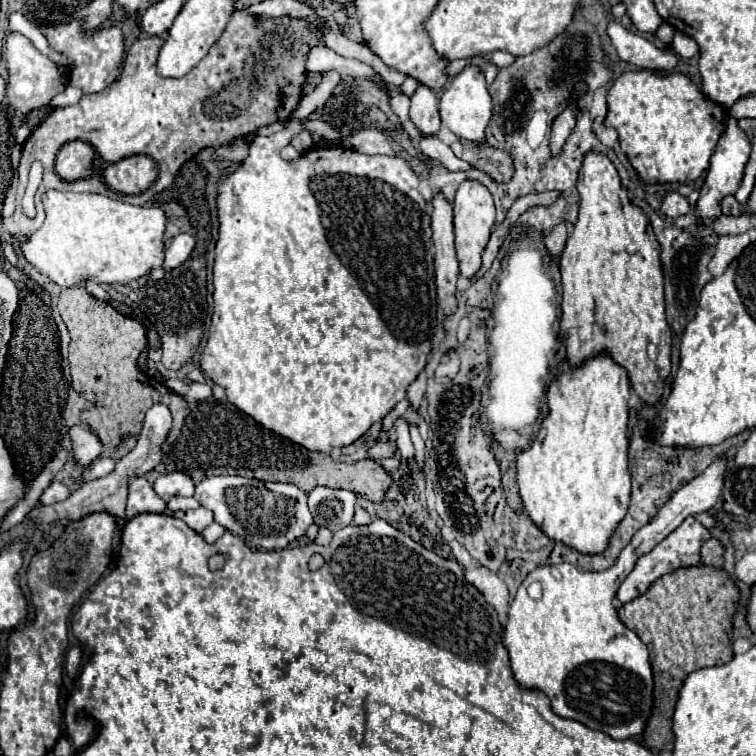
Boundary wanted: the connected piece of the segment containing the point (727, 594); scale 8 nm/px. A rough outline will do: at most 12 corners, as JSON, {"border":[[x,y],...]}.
{"border":[[679,568],[619,610],[649,648],[643,734],[671,750],[689,672],[733,658],[739,588],[723,568]]}

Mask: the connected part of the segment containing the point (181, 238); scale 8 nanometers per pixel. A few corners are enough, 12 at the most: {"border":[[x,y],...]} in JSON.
{"border":[[179,234],[165,250],[163,270],[177,268],[189,258],[195,238]]}

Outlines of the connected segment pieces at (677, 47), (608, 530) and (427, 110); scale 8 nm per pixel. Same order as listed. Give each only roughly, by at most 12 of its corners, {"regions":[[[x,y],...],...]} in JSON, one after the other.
{"regions":[[[677,32],[671,48],[679,56],[683,50],[697,50],[693,38]],[[567,362],[517,456],[523,510],[601,554],[631,500],[627,372]],[[419,84],[409,116],[421,134],[433,136],[441,126],[439,100]]]}

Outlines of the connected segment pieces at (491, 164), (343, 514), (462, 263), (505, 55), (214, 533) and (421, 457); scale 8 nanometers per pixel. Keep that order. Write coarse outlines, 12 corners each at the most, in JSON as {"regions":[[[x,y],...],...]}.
{"regions":[[[453,142],[457,158],[509,182],[513,158],[509,152],[477,144]],[[317,486],[307,506],[317,526],[351,524],[355,494]],[[465,180],[453,200],[459,274],[473,278],[495,226],[489,190]],[[505,50],[491,52],[485,58],[499,68],[515,62],[515,56]],[[215,522],[201,532],[205,542],[213,544],[225,534]],[[418,427],[409,430],[415,448],[416,462],[422,468],[425,462],[425,441]]]}

